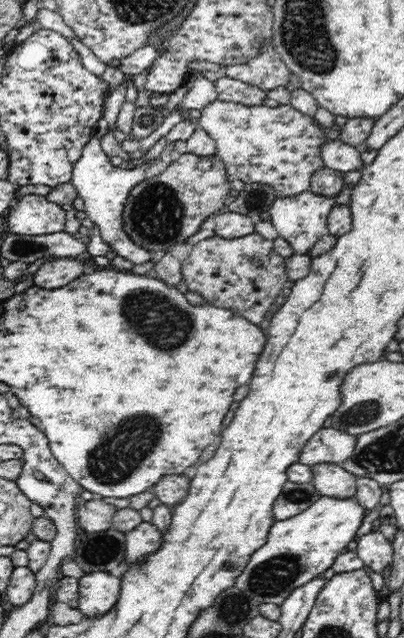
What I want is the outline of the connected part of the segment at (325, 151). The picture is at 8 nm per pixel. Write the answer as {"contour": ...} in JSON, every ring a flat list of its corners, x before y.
{"contour":[[328,140,320,147,320,157,324,166,344,172,362,168,361,152,354,145,348,145,340,140]]}

